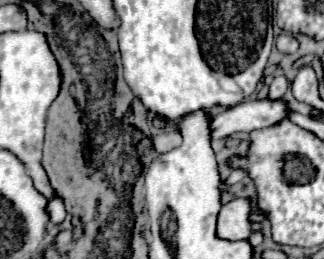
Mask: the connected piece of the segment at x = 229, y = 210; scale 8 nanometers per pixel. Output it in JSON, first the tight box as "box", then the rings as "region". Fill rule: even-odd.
{"box":[216,198,250,240],"region":[[[234,198],[232,202],[224,204],[218,212],[216,222],[216,236],[222,240],[246,240],[250,236],[250,202],[246,198]]]}

